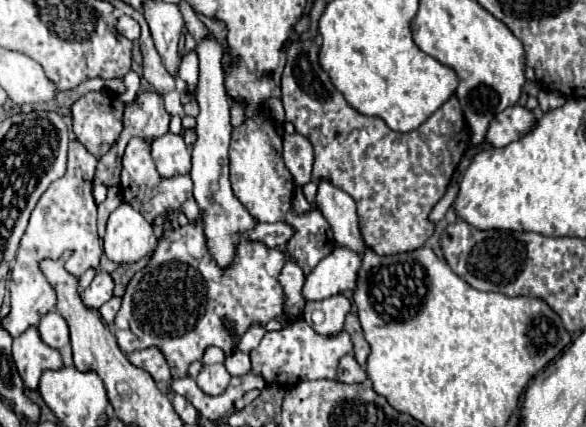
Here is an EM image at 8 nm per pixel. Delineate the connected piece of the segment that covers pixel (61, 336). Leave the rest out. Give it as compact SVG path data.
M49 312L41 318L41 322L37 324L37 330L43 338L43 342L51 348L61 350L63 346L69 344L69 330L67 330L67 322L63 320L61 314L57 312Z

